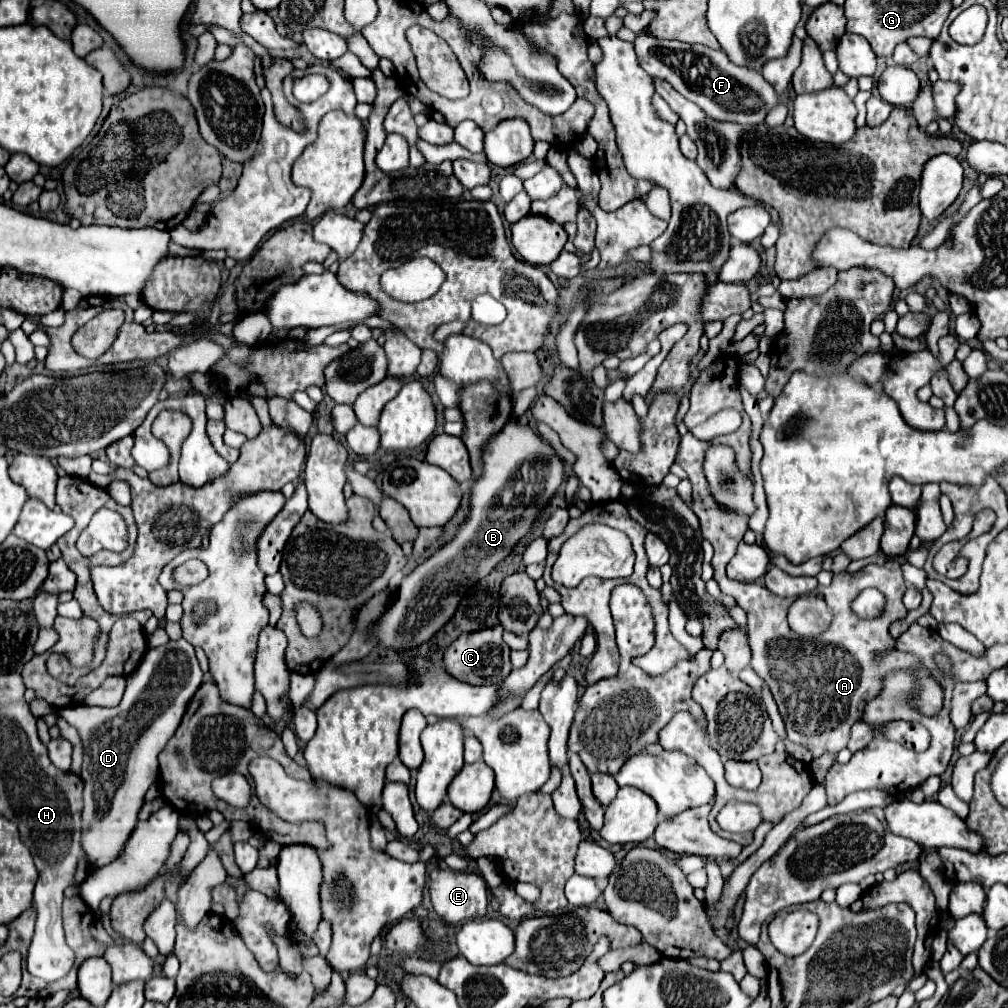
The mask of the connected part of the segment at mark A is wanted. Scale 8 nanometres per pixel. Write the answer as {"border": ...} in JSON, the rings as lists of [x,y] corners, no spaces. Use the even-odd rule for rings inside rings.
{"border":[[[718,355],[710,367],[706,367],[700,377],[694,381],[692,385],[692,391],[690,391],[690,409],[684,417],[684,425],[688,427],[688,433],[682,437],[680,441],[680,451],[678,451],[678,457],[676,461],[682,465],[682,469],[688,473],[688,479],[692,481],[692,511],[698,515],[700,519],[700,531],[702,531],[702,537],[708,539],[712,545],[714,545],[714,557],[712,557],[712,567],[714,567],[714,579],[718,581],[720,589],[724,595],[732,595],[738,605],[748,613],[748,639],[750,639],[750,649],[752,649],[752,667],[758,675],[762,675],[762,679],[766,681],[766,685],[770,687],[774,699],[776,699],[776,705],[780,709],[780,715],[786,723],[786,733],[788,733],[788,739],[794,741],[794,743],[802,743],[806,745],[814,757],[820,757],[824,753],[832,753],[836,755],[840,749],[844,749],[848,745],[848,739],[850,739],[850,727],[860,721],[862,717],[862,711],[868,703],[868,699],[874,699],[874,695],[878,695],[878,691],[882,691],[882,679],[892,673],[892,671],[912,671],[914,677],[918,679],[916,683],[916,689],[914,689],[914,695],[916,699],[912,701],[914,707],[918,707],[918,711],[922,711],[922,715],[930,717],[930,715],[936,715],[940,709],[942,709],[942,701],[944,701],[944,693],[942,693],[942,685],[930,675],[930,671],[924,667],[924,663],[916,657],[916,655],[910,655],[902,651],[896,651],[894,649],[894,639],[888,635],[888,627],[892,621],[898,621],[902,617],[906,617],[908,609],[904,607],[902,603],[902,595],[906,591],[906,583],[902,579],[902,567],[898,561],[894,559],[888,559],[884,565],[866,565],[864,569],[856,571],[856,573],[838,573],[834,575],[832,583],[828,587],[818,587],[822,589],[822,593],[826,595],[826,603],[828,607],[832,609],[834,613],[834,619],[828,627],[828,631],[824,631],[822,635],[814,637],[814,639],[802,639],[798,637],[790,627],[788,627],[788,621],[786,621],[786,611],[792,603],[792,599],[786,599],[786,597],[778,597],[774,593],[770,593],[764,585],[760,583],[742,583],[742,581],[734,581],[726,575],[726,563],[732,559],[738,543],[742,541],[742,535],[746,533],[748,529],[748,517],[746,515],[738,515],[734,511],[726,511],[724,507],[718,507],[718,503],[714,503],[714,497],[710,495],[710,485],[706,483],[704,475],[702,475],[702,463],[704,463],[704,455],[706,455],[706,449],[712,447],[712,445],[728,445],[734,449],[736,453],[736,467],[752,477],[752,449],[750,449],[750,435],[752,435],[752,421],[750,417],[746,415],[744,407],[742,407],[742,397],[740,397],[740,387],[738,387],[738,371],[740,371],[740,359],[736,355]],[[726,407],[732,407],[732,409],[738,409],[740,415],[742,415],[742,425],[738,431],[726,435],[726,441],[724,437],[716,437],[712,441],[700,441],[692,435],[692,427],[704,423],[708,417],[716,415],[720,409],[726,409]],[[866,587],[877,588],[882,591],[886,599],[886,611],[880,619],[872,619],[872,621],[864,621],[864,619],[858,619],[852,609],[850,609],[850,603],[852,599]],[[878,647],[884,647],[884,665],[876,665],[874,663],[874,651]]]}

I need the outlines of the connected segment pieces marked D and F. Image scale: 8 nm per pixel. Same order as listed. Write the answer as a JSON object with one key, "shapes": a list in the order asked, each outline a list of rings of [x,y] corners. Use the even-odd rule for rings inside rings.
{"shapes":[[[[186,639],[168,641],[160,647],[150,647],[140,665],[128,675],[126,693],[116,707],[66,707],[58,711],[70,725],[74,725],[84,743],[84,811],[82,811],[82,849],[86,859],[90,859],[92,869],[112,863],[124,849],[126,839],[138,823],[138,811],[144,803],[148,787],[156,781],[158,755],[178,729],[178,723],[186,711],[186,703],[192,699],[194,691],[202,683],[202,669],[194,655],[194,647]]],[[[642,31],[634,41],[634,51],[640,67],[650,77],[668,81],[674,89],[678,89],[680,95],[696,103],[708,117],[716,121],[758,125],[780,101],[774,87],[770,87],[770,83],[762,79],[760,71],[750,71],[748,67],[734,65],[724,51],[682,41],[664,41]]]]}

